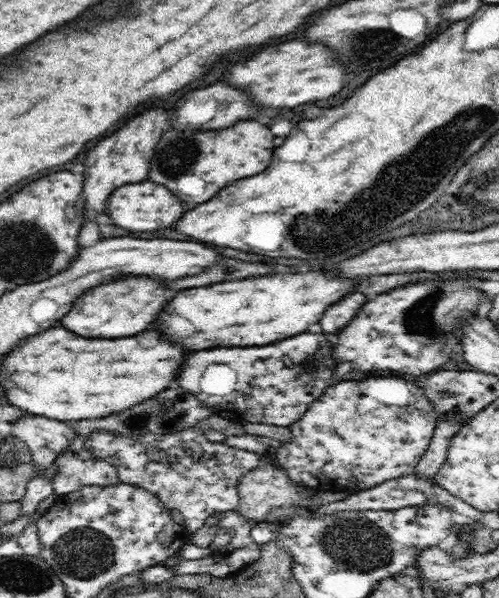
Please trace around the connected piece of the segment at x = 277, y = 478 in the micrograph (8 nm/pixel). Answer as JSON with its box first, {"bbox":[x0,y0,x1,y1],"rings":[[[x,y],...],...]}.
{"bbox":[232,463,313,523],"rings":[[[267,463],[252,470],[240,480],[240,484],[238,484],[240,506],[232,512],[240,513],[251,521],[261,523],[268,512],[277,508],[291,507],[293,505],[310,508],[313,504],[313,496],[303,494],[302,488],[303,486],[292,481],[282,468],[274,467],[274,463]]]}

